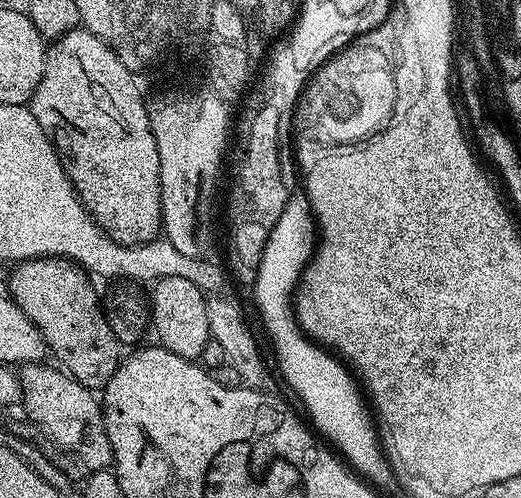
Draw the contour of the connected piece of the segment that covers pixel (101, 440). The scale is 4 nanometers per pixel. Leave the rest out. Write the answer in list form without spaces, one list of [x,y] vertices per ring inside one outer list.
[[[35,363],[21,366],[20,378],[22,382],[21,408],[26,408],[26,413],[63,449],[71,453],[82,465],[87,465],[87,470],[110,469],[114,463],[112,443],[108,443],[106,424],[102,418],[102,407],[95,390],[86,389],[76,378],[71,377],[61,368],[53,369],[50,363]]]

